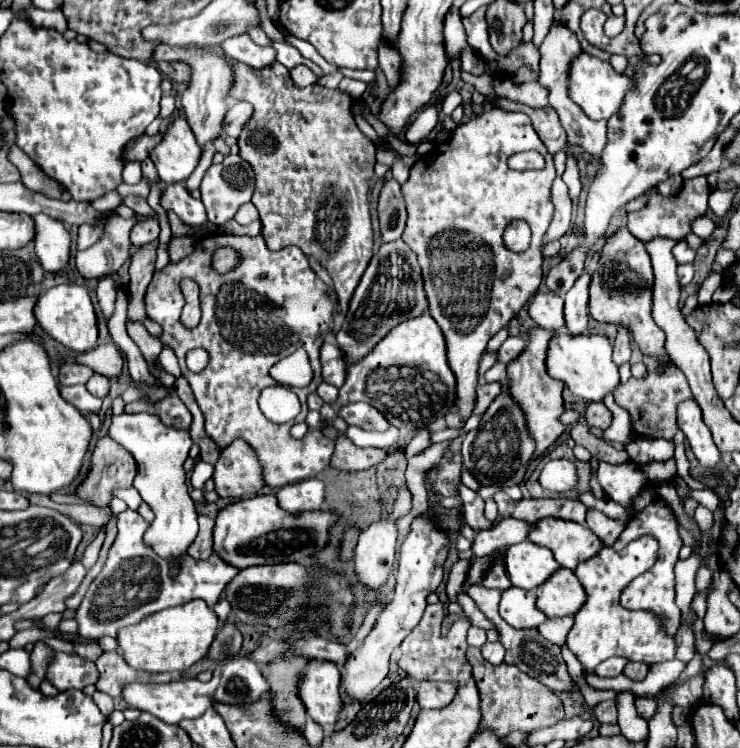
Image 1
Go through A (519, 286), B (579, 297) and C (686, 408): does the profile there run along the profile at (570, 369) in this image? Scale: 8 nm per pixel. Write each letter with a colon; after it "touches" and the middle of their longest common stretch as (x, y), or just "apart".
A: apart
B: touches (575, 333)
C: apart

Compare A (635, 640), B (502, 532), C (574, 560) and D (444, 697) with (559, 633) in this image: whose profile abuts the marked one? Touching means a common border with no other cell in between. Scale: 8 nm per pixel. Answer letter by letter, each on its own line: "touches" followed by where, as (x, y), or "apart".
A: touches (569, 629)
B: apart
C: apart
D: apart

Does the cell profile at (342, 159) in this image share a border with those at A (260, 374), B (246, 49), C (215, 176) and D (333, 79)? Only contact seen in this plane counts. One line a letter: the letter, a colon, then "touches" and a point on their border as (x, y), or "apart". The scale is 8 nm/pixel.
A: touches (283, 247)
B: touches (252, 66)
C: touches (253, 173)
D: touches (326, 86)

